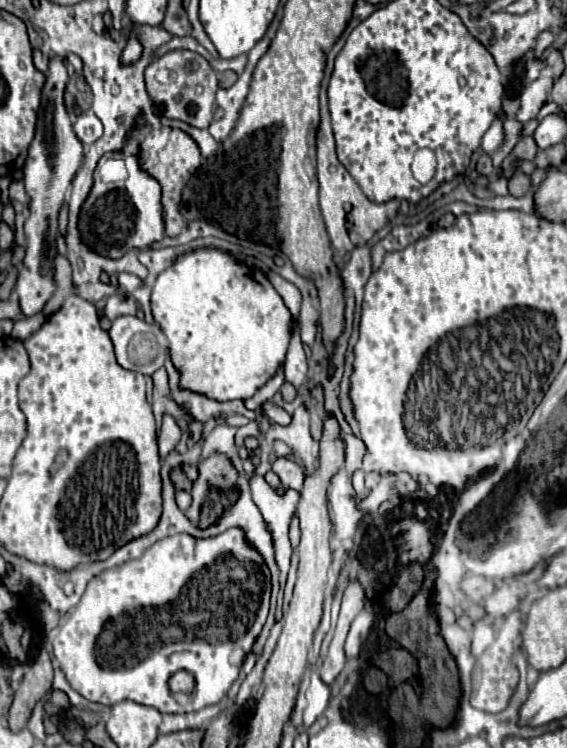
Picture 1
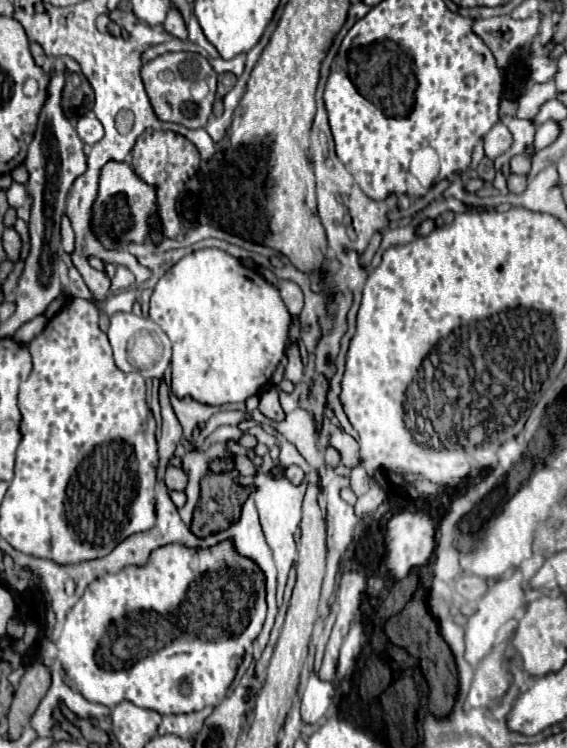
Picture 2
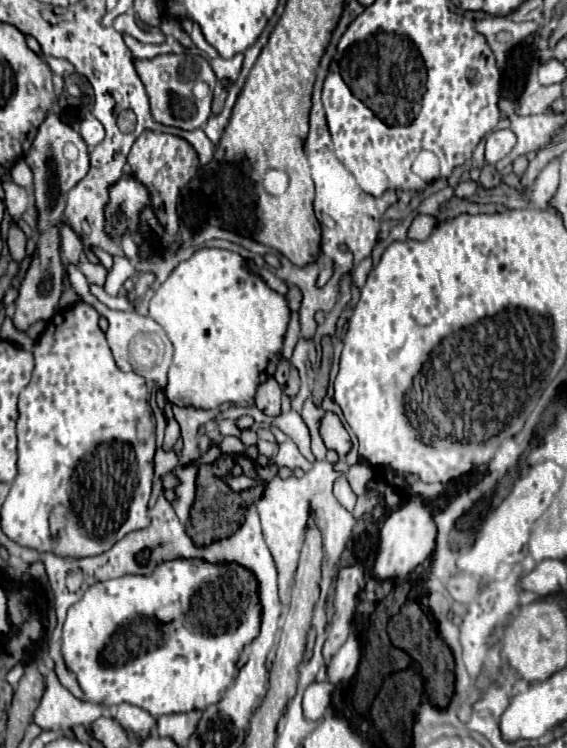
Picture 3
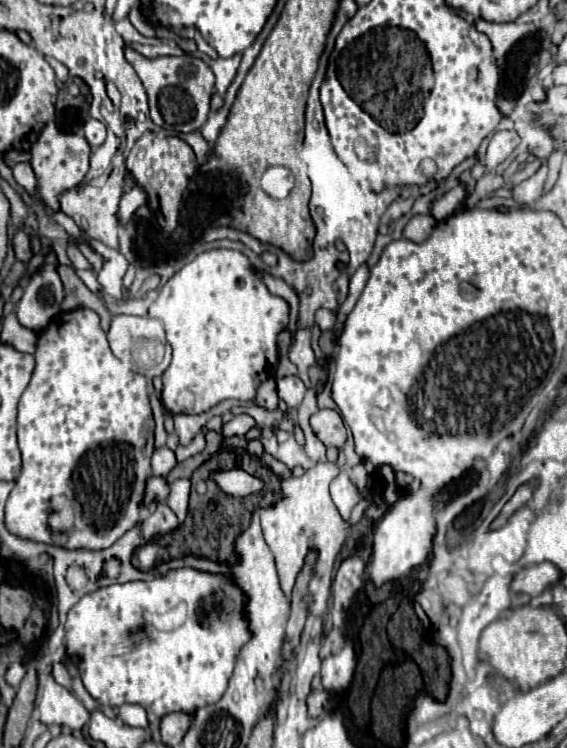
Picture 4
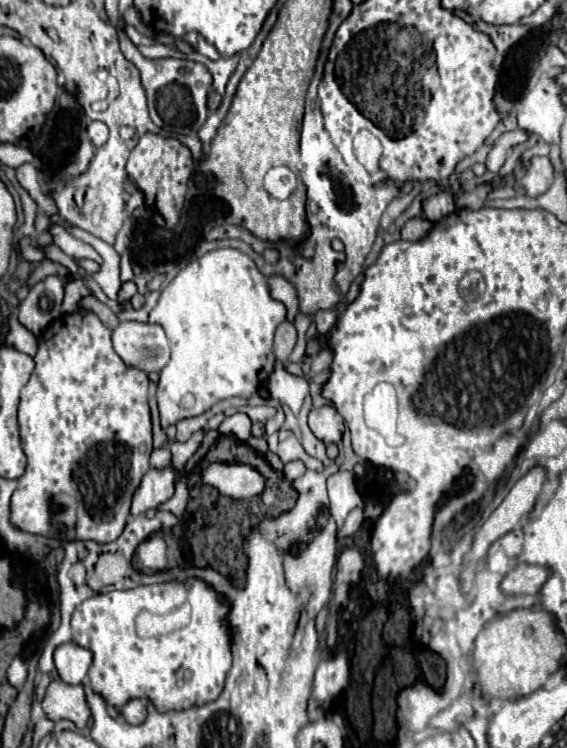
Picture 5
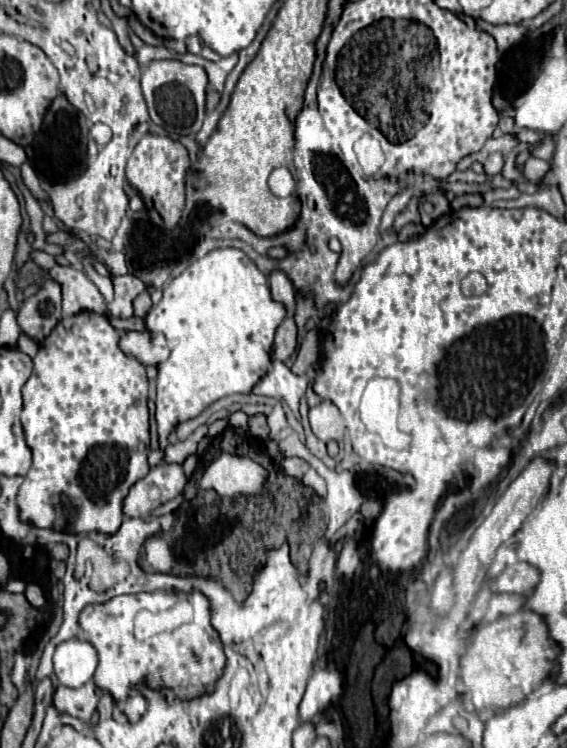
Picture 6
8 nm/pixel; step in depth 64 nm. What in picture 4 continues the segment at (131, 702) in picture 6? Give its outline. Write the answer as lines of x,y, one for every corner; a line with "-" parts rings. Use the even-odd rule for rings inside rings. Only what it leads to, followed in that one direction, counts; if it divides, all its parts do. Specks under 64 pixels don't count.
122,704
118,708
118,718
134,728
146,728
148,726
148,714
142,706
138,704

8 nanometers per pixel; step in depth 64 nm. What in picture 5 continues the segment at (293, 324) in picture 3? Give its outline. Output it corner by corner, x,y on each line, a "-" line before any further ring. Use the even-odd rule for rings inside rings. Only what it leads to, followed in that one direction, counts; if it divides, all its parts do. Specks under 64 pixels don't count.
270,276
268,278
268,288
270,288
270,294
286,306
288,320
294,322
294,316
298,314
298,298
296,298
294,286
282,276

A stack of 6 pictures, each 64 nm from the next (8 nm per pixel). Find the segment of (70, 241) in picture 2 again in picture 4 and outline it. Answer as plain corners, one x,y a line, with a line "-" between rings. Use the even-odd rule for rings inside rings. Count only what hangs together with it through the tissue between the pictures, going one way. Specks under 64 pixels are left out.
72,244
68,246
67,254
72,263
72,266
75,269
92,270
92,266
87,261
87,259
83,256
83,254
80,252
77,245

